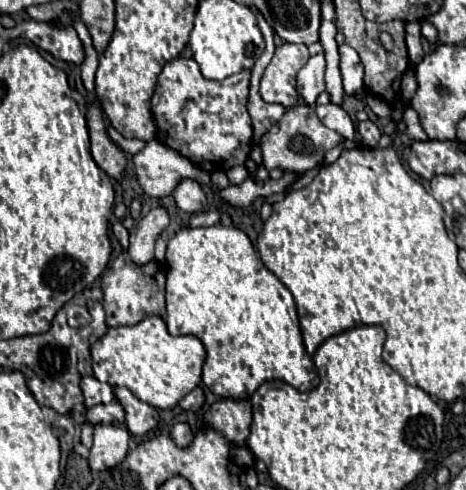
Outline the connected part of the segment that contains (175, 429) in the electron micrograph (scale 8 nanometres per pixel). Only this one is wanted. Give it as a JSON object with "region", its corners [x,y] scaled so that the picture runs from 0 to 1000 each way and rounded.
{"region":[[[376,863],[367,871],[367,892],[384,912],[406,912],[414,900],[414,876],[406,871],[406,863]]]}

